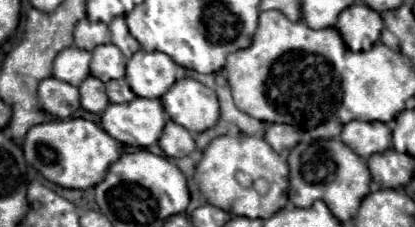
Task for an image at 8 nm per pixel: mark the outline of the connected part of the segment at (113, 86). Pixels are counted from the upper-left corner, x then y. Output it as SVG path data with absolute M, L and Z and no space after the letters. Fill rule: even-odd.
M108 81L106 83L106 93L110 103L122 103L124 101L124 89L120 85L120 81Z

